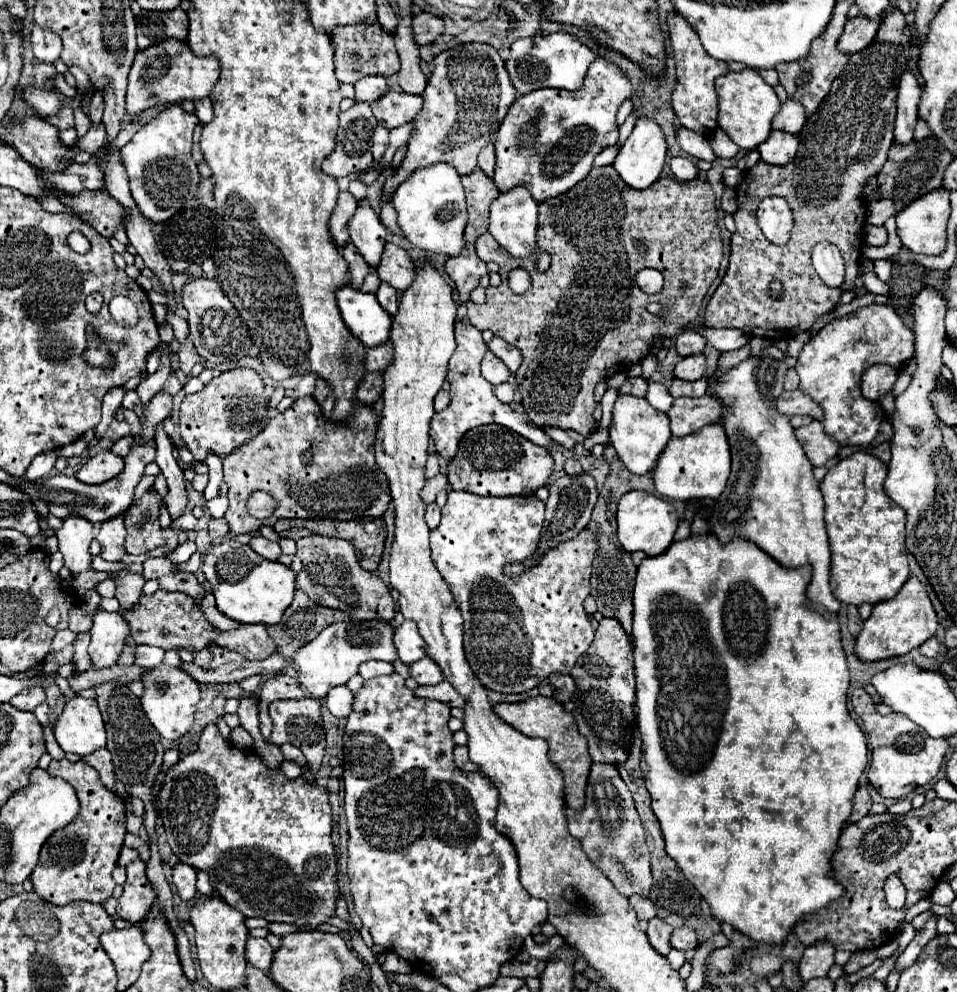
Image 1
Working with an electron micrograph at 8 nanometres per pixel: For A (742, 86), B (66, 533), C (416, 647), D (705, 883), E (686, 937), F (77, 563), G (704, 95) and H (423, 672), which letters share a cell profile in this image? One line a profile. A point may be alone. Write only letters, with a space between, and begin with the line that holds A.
A
B F
C
D
E
G
H

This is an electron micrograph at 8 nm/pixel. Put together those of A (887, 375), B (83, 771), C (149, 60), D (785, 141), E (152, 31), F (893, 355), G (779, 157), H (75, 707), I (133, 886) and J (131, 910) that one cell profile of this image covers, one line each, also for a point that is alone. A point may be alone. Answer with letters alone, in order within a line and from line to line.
A
B
C
D G
E
F
H
I J

